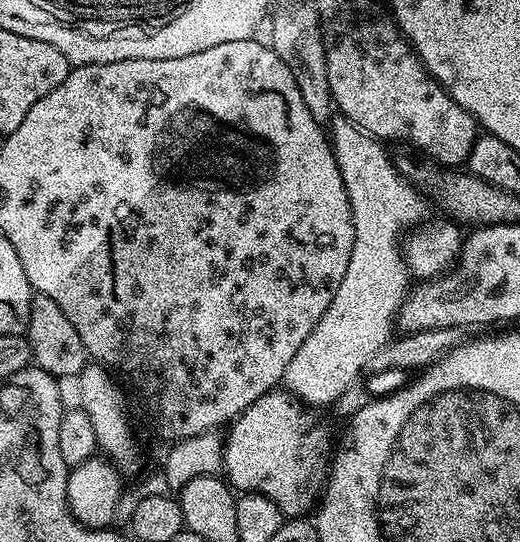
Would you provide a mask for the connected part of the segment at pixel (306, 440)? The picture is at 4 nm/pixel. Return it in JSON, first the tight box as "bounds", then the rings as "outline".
{"bounds":[222,391,332,519],"outline":[[[271,391],[256,403],[252,403],[229,426],[222,447],[222,469],[227,482],[239,494],[259,493],[267,497],[280,509],[283,518],[302,519],[310,508],[315,508],[320,494],[325,490],[332,464],[330,433],[313,417],[311,410],[303,406],[297,397],[289,392]]]}

